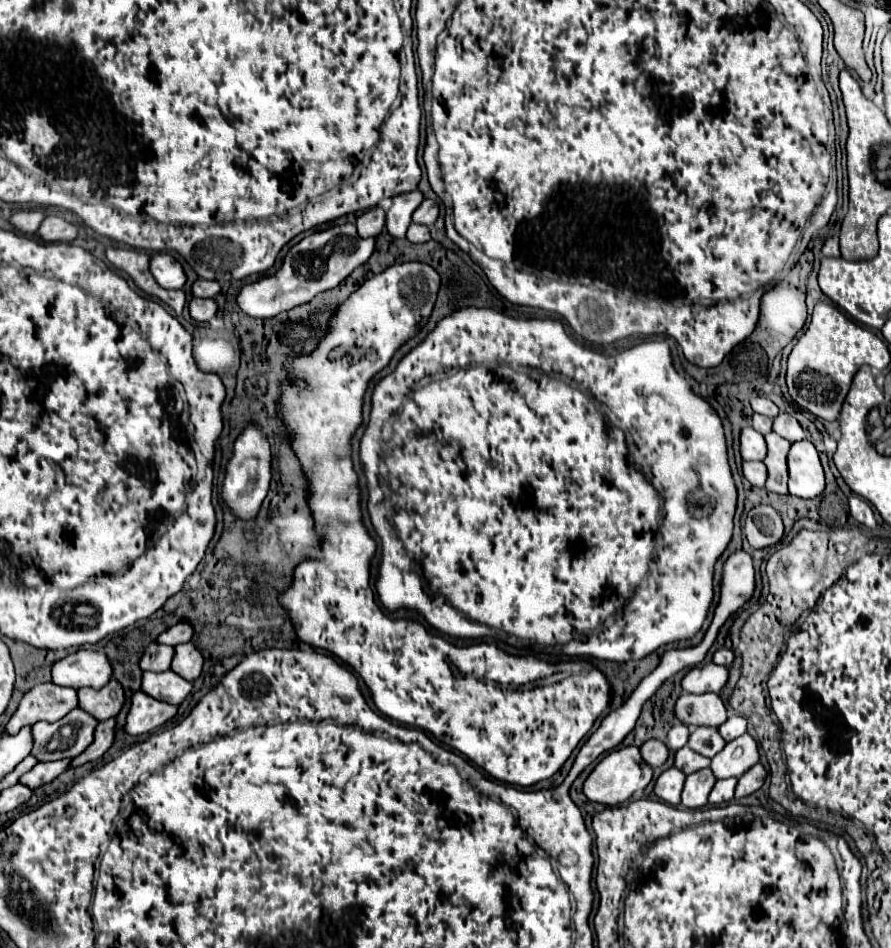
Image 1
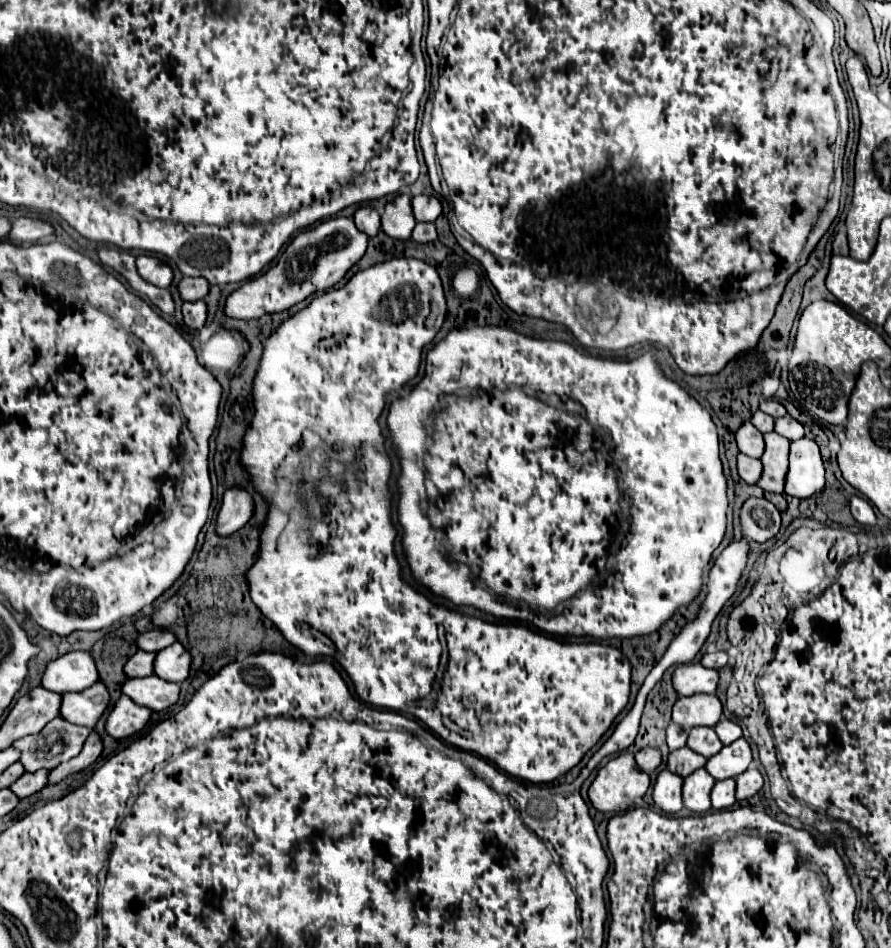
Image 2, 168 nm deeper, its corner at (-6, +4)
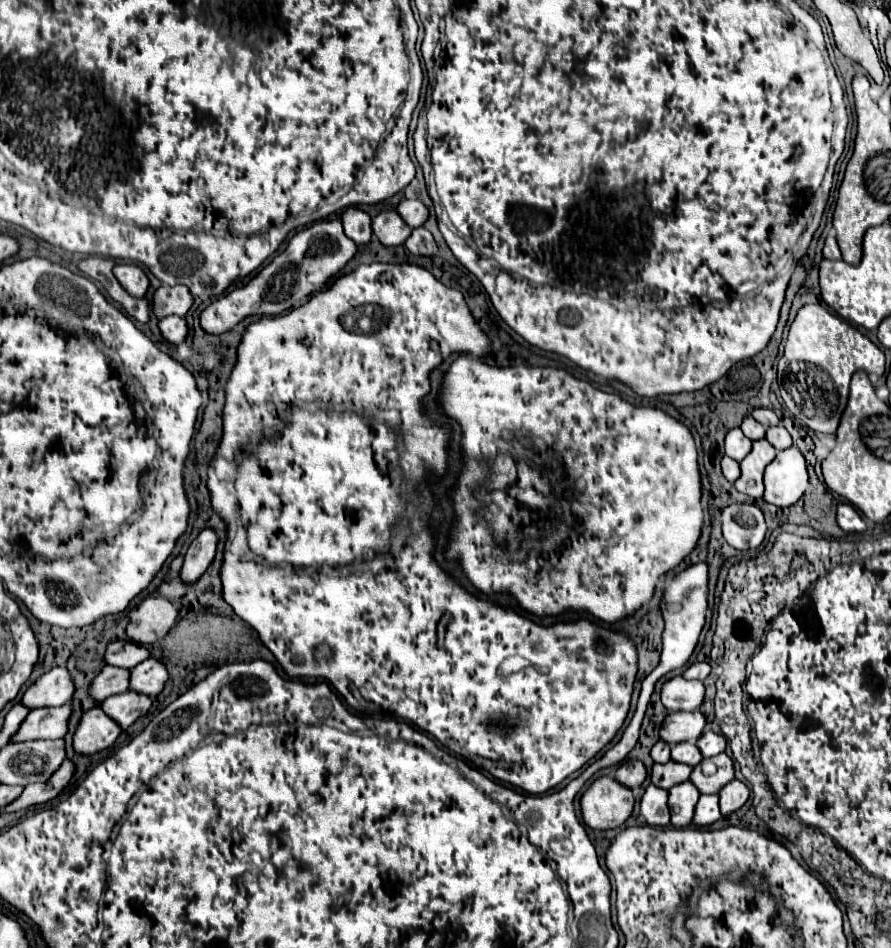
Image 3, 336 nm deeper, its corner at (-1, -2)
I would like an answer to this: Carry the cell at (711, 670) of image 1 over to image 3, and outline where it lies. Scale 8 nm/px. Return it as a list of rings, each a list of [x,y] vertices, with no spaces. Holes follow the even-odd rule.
[[[674,676],[662,686],[662,704],[668,708],[668,712],[698,710],[702,700],[704,700],[704,684],[698,680]]]

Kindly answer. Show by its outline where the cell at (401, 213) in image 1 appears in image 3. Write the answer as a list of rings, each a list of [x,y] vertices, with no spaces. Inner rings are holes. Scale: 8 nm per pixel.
[[[396,210],[380,212],[372,220],[372,230],[384,246],[400,246],[412,234],[412,228],[402,220],[402,216]]]

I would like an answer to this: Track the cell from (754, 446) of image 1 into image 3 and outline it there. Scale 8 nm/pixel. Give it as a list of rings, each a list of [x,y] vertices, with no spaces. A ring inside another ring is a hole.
[[[732,428],[726,434],[726,454],[734,460],[744,460],[746,454],[750,454],[752,448],[752,440],[744,436],[744,432],[740,428]]]

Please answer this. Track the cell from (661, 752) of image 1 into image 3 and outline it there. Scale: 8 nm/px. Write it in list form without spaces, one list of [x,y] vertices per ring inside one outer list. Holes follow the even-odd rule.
[[[626,760],[618,768],[616,778],[628,788],[638,788],[646,780],[646,766],[640,760]]]

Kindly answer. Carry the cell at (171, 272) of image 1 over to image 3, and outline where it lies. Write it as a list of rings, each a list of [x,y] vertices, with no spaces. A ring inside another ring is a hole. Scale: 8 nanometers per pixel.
[[[136,264],[114,266],[114,276],[124,286],[124,290],[130,292],[132,296],[146,296],[148,288],[150,288],[150,280],[148,280],[146,272]]]

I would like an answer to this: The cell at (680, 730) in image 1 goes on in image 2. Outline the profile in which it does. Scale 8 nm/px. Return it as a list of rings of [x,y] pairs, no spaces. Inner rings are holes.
[[[669,724],[669,728],[667,728],[667,746],[669,746],[669,750],[683,748],[685,742],[687,742],[687,730],[683,730],[681,726]]]

